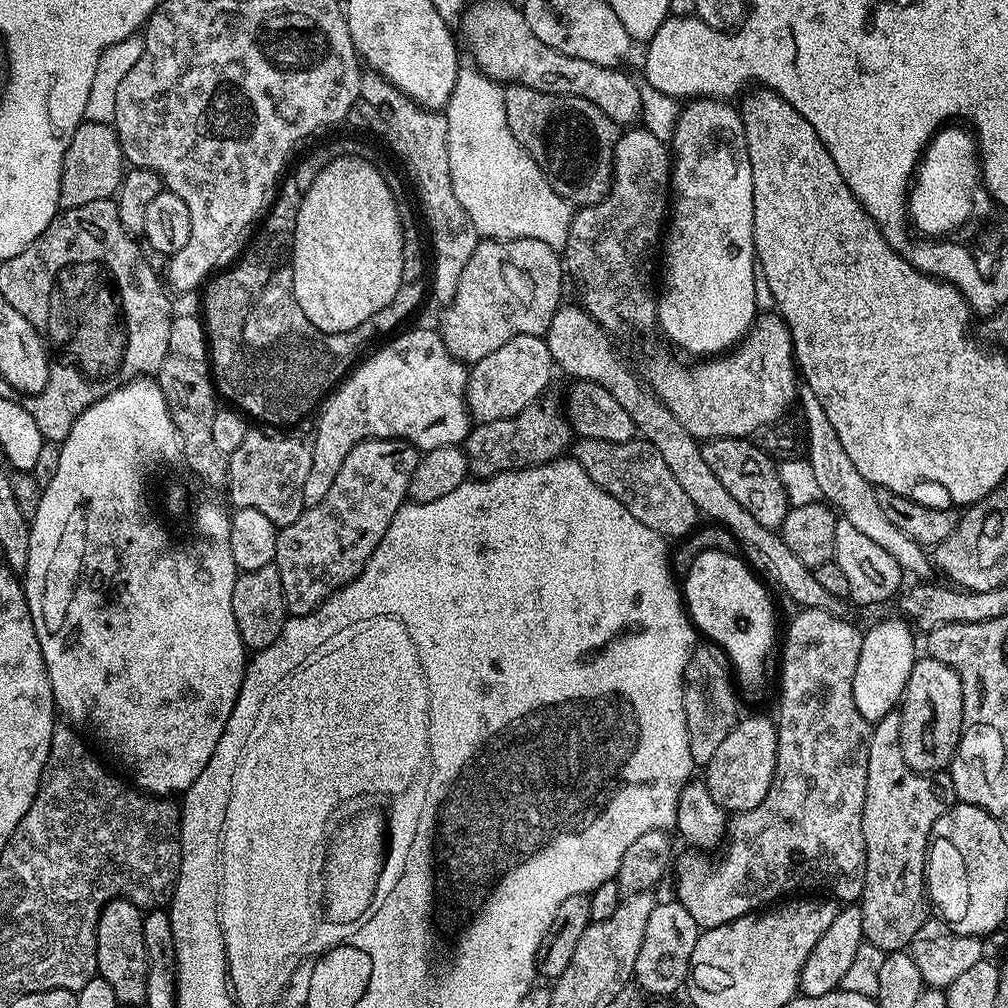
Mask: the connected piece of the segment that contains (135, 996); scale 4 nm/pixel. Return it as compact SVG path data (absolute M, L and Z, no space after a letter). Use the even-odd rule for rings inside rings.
M117 898L108 901L100 911L96 923L96 970L114 989L117 1005L143 1005L146 998L146 974L148 959L146 946L142 942L144 912L131 900Z

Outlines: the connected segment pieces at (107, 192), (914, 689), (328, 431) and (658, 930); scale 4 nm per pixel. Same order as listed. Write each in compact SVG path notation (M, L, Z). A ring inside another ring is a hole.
M84 120L74 130L74 138L70 138L70 146L62 162L61 209L86 206L86 202L113 199L120 189L120 180L123 179L125 171L124 151L115 127L102 122Z
M925 655L917 659L910 672L909 681L906 682L904 695L898 703L900 714L900 745L902 746L902 758L913 768L915 772L925 774L937 774L949 767L960 745L960 731L962 730L962 718L964 717L964 695L962 694L962 682L960 675L946 662L938 662L933 656Z
M435 327L412 328L409 332L403 332L393 335L387 341L389 344L378 349L369 360L361 359L351 369L347 379L333 388L321 403L315 417L316 436L311 437L314 458L310 462L306 486L302 486L305 505L317 504L326 498L342 462L346 462L346 454L350 454L350 450L364 440L408 440L421 453L425 453L438 446L463 445L468 437L470 411L466 393L469 369L452 357Z
M658 902L654 910L650 910L646 934L642 938L642 950L638 950L634 980L649 997L668 996L680 987L680 991L685 987L690 954L694 954L694 942L698 942L702 931L700 925L694 922L694 918L690 918L690 913L679 902L671 903Z

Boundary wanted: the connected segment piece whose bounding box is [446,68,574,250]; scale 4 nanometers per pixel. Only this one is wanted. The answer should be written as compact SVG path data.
M461 68L456 75L456 86L452 91L446 105L446 115L448 117L448 149L450 150L450 178L454 186L454 194L458 197L458 202L462 202L462 210L470 214L470 222L474 222L477 233L481 237L490 240L517 240L518 238L534 238L546 242L546 246L562 250L566 246L566 238L570 234L570 226L574 215L573 205L563 200L559 194L550 186L550 182L544 176L544 171L537 166L534 158L530 158L528 151L519 144L506 122L506 102L504 101L504 89L491 76L482 72L464 72Z

